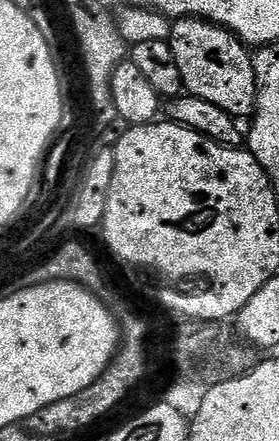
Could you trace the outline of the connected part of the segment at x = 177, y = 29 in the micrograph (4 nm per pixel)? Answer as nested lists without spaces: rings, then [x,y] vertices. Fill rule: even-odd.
[[[178,18],[173,21],[168,32],[172,46],[172,54],[176,57],[176,66],[180,66],[180,78],[183,89],[196,98],[204,98],[204,102],[212,102],[212,106],[220,106],[228,115],[235,118],[253,117],[258,106],[258,83],[251,49],[243,44],[233,32],[221,24],[211,24],[208,20],[197,18]]]

